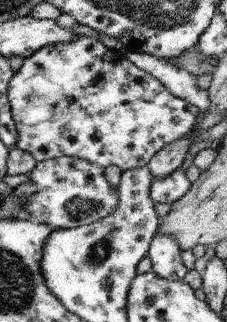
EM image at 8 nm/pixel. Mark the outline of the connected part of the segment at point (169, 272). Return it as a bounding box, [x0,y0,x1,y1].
[147,236,186,280]

